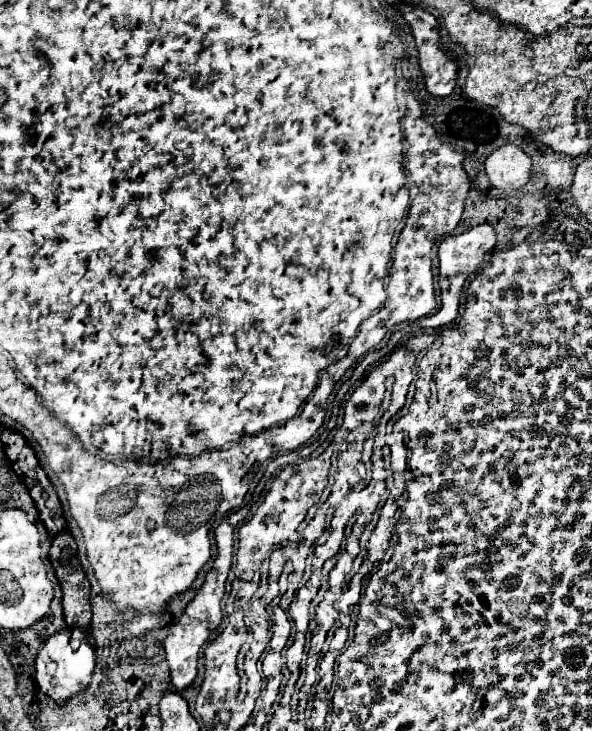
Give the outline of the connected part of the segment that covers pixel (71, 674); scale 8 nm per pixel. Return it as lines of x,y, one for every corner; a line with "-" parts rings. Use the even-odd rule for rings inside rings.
63,626
59,632
51,634
49,638
41,642
35,656
35,678
37,678
39,688
59,704
65,702
75,692
89,686
91,672
95,668
95,648
87,640
81,640
79,648
73,650
69,646
69,636
71,636
71,628

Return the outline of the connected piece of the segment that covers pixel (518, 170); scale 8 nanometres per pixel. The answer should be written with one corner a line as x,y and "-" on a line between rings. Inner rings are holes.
505,144
485,160
485,174
495,188
519,188
529,180
531,158
515,144

